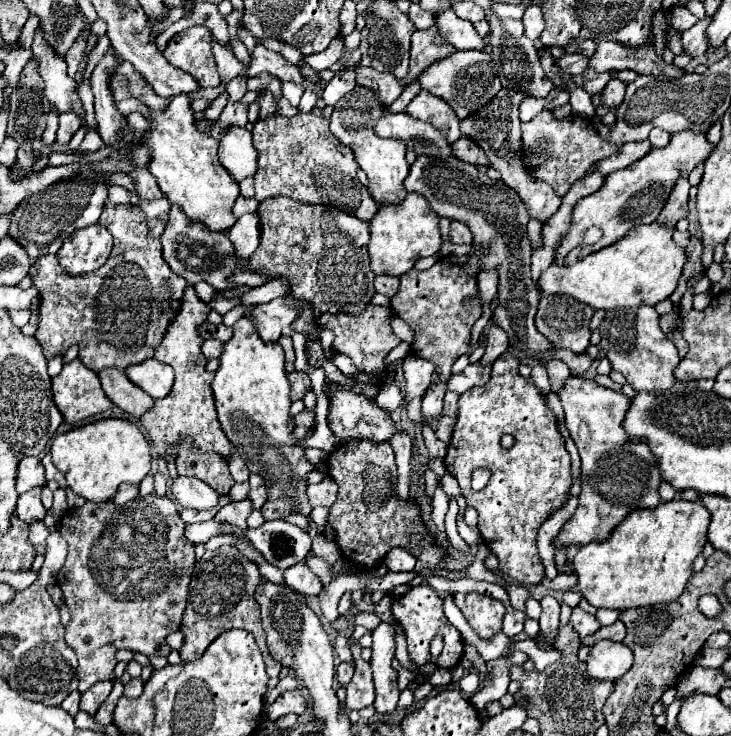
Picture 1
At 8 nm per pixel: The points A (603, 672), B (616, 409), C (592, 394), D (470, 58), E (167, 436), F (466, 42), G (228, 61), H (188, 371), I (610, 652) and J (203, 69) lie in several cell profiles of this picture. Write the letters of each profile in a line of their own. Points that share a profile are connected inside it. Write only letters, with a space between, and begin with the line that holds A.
A I
B C
D
E H
F
G
J

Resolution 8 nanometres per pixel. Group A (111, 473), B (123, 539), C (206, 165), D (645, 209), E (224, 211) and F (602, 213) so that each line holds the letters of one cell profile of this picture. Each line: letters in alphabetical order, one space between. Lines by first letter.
A
B
C E
D F

